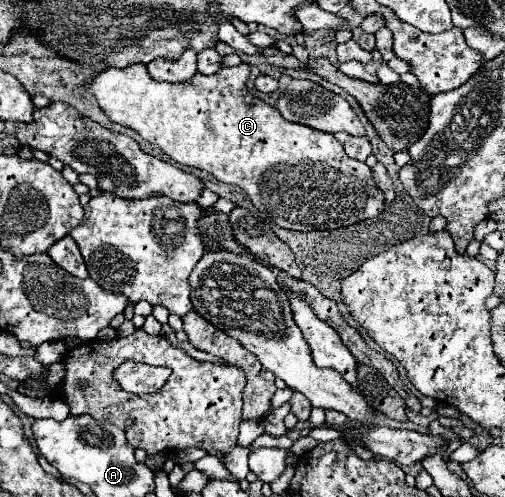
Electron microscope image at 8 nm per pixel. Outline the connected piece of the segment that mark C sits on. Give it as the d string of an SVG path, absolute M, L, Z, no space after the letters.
M131 64L123 70L107 68L95 76L87 88L113 122L135 130L141 138L159 146L175 162L205 170L225 184L239 186L251 198L253 206L267 212L279 228L303 232L331 230L379 216L383 212L383 192L375 186L371 168L365 162L349 158L333 134L293 124L273 106L253 98L245 88L247 78L249 66L239 64L233 68L221 68L213 76L197 74L191 82L171 84L153 80L147 66Z

